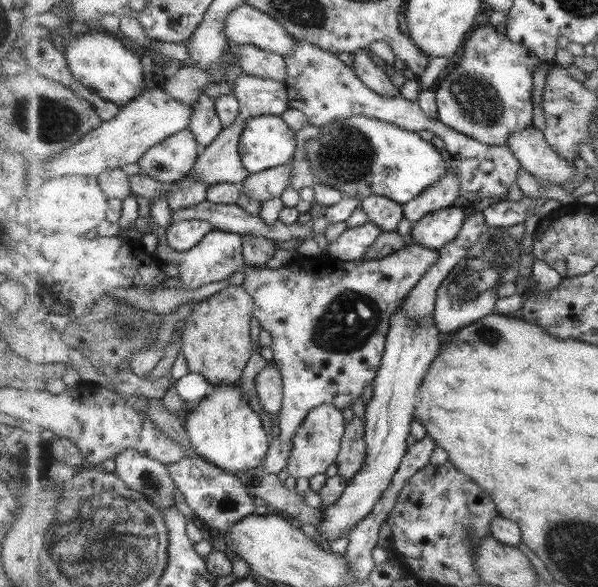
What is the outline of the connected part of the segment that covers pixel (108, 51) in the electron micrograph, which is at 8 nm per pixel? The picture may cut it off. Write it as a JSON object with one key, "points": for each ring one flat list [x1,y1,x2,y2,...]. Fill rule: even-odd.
{"points":[[92,30,62,43,72,74,105,100,124,107,146,91,140,58,136,58,136,54,122,44,117,35]]}

